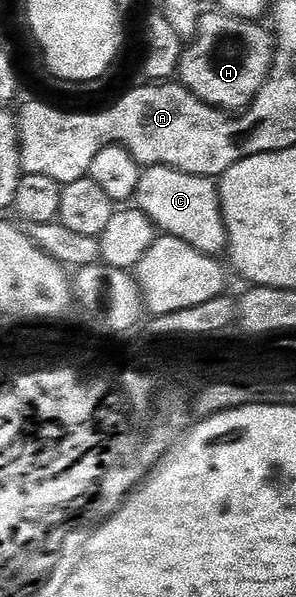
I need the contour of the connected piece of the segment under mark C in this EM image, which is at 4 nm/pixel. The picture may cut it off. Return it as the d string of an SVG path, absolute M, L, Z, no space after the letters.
M175 167L146 168L139 182L137 206L144 211L162 234L172 235L206 255L222 256L228 250L227 226L215 179L190 175Z

